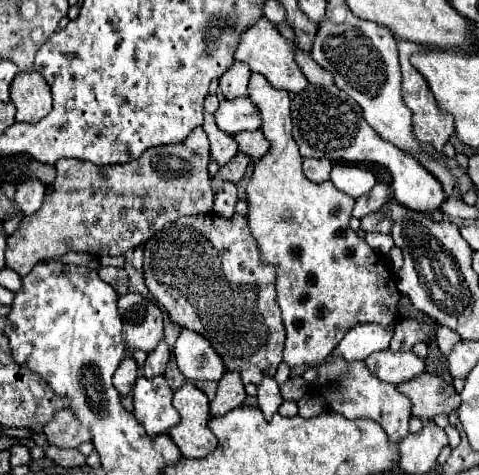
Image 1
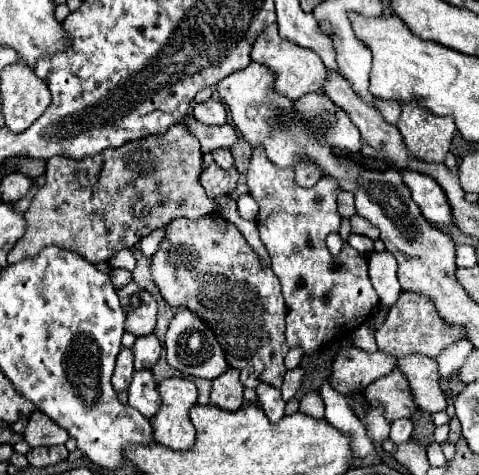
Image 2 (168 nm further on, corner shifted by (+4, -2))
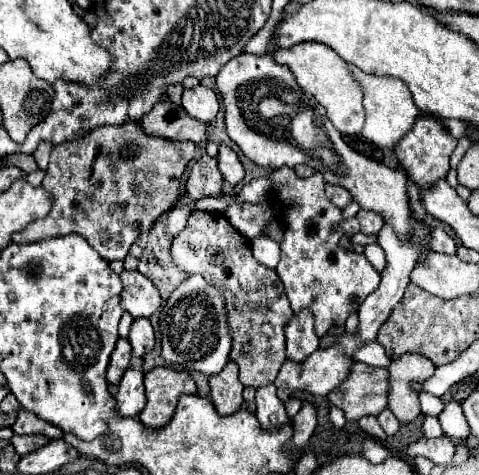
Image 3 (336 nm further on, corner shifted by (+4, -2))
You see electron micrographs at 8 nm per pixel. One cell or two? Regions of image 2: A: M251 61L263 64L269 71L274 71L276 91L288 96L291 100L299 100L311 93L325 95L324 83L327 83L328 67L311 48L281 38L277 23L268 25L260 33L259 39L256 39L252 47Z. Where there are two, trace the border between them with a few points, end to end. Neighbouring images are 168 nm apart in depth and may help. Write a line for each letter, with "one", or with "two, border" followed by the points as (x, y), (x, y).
A: one

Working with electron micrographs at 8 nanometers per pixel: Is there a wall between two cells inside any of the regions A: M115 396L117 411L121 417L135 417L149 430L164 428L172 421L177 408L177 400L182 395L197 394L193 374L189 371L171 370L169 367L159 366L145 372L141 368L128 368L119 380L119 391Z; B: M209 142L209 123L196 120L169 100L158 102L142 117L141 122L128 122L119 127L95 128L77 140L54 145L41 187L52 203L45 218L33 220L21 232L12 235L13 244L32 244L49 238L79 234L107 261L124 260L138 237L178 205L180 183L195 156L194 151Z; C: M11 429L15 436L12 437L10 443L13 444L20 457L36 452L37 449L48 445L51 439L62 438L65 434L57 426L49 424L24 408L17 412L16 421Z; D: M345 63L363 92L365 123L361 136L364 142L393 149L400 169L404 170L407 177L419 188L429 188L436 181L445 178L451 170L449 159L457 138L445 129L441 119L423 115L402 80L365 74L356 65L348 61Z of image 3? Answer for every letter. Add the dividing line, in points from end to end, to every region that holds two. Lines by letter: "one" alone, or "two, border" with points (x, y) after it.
A: two, border (145, 372), (142, 383), (144, 385), (146, 402), (137, 415), (138, 417)
B: two, border (139, 122), (149, 134), (162, 135), (170, 139), (189, 140), (199, 146)
C: two, border (15, 435), (41, 434), (51, 438)
D: two, border (422, 115), (413, 122), (411, 128), (395, 144), (393, 149)

